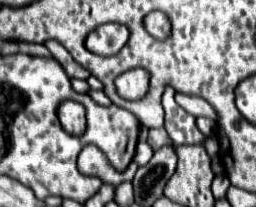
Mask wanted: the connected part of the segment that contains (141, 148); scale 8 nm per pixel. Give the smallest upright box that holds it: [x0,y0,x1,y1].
[134,141,152,167]

